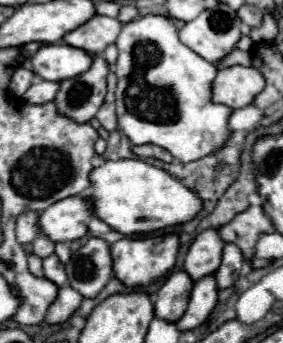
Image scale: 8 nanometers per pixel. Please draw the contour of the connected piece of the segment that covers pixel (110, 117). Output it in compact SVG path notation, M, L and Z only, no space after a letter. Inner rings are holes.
M110 72L110 74L108 74L108 94L106 94L106 100L104 100L102 108L100 108L98 114L96 114L98 122L100 122L108 132L112 132L112 130L118 128L118 124L116 124L116 108L114 108L114 88L116 88L116 74Z

